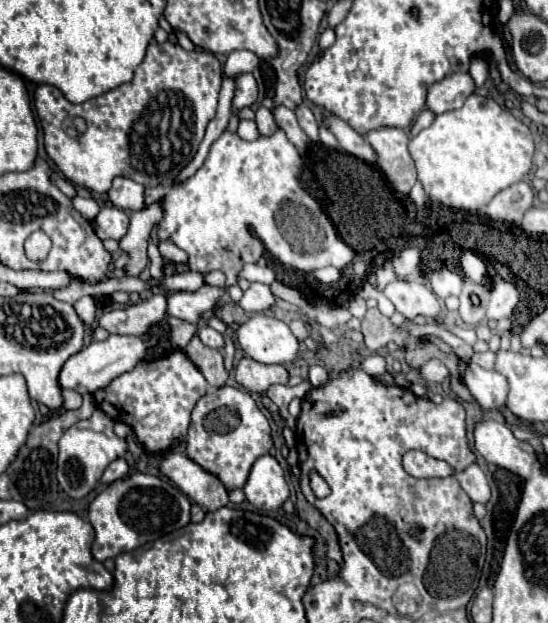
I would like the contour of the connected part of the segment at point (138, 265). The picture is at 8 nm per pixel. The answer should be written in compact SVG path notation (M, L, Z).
M141 209L131 215L129 231L119 239L121 251L129 255L129 275L137 277L147 265L147 239L155 221L159 221L159 209Z

